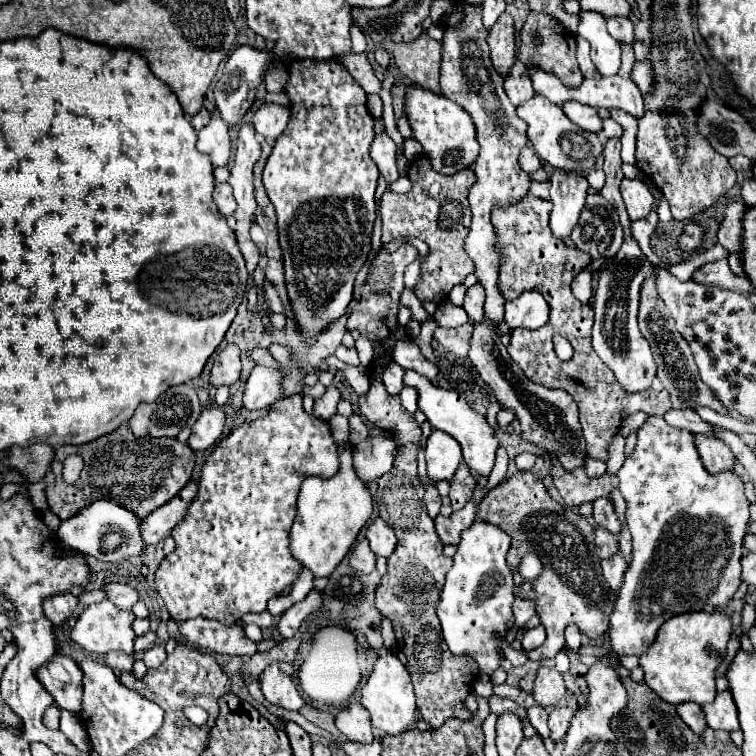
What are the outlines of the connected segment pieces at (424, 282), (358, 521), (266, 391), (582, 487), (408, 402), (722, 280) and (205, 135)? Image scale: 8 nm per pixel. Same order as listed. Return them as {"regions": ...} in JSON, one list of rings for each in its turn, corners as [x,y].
{"regions":[[[[417,156],[409,166],[409,180],[413,190],[409,194],[386,191],[381,198],[379,210],[383,220],[383,244],[415,236],[421,238],[429,246],[429,254],[425,258],[425,272],[415,288],[415,296],[425,302],[431,300],[441,304],[443,298],[451,292],[453,286],[463,284],[465,276],[475,270],[473,260],[465,254],[465,238],[469,234],[471,224],[471,208],[469,208],[469,188],[475,184],[473,170],[461,170],[453,176],[441,176],[433,172],[427,156]]],[[[339,444],[339,472],[333,478],[307,478],[301,484],[297,498],[297,514],[289,532],[291,554],[293,558],[313,572],[315,578],[329,576],[333,568],[345,558],[353,546],[359,530],[373,514],[373,500],[367,486],[357,478],[353,470],[353,452],[351,444]]],[[[253,368],[251,376],[245,382],[243,408],[245,410],[263,410],[281,398],[281,374],[273,368]]],[[[549,454],[549,458],[551,458],[551,476],[553,476],[553,482],[555,482],[555,488],[559,490],[561,498],[565,500],[567,506],[579,506],[579,504],[583,504],[583,502],[593,502],[593,500],[599,498],[599,496],[609,498],[609,492],[613,492],[613,490],[619,486],[619,478],[617,478],[615,474],[605,472],[605,474],[599,476],[599,478],[589,478],[587,472],[585,472],[585,468],[565,470],[565,468],[557,462],[557,456],[551,456],[551,454]]],[[[405,386],[403,390],[401,390],[401,404],[403,404],[403,408],[405,410],[409,410],[409,412],[415,412],[419,406],[417,406],[417,388],[413,388],[413,386]]],[[[717,260],[711,264],[701,266],[695,274],[695,280],[699,282],[707,282],[707,284],[719,284],[721,288],[727,290],[739,290],[739,292],[753,292],[753,286],[745,280],[745,278],[737,278],[731,270],[727,260]]],[[[213,116],[211,122],[199,130],[197,150],[205,152],[211,158],[213,166],[225,166],[231,156],[231,140],[229,140],[229,126],[219,118]]]]}

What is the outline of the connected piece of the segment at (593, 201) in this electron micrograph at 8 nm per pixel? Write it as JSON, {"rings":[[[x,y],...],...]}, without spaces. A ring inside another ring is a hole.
{"rings":[[[589,194],[571,240],[593,260],[613,258],[623,244],[623,226],[617,210],[601,194]]]}

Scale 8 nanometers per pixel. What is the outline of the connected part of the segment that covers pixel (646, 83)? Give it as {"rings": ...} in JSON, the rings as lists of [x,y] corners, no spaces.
{"rings":[[[649,60],[645,62],[635,62],[631,78],[635,80],[635,84],[639,86],[639,90],[645,94],[649,92],[649,88],[653,88],[653,72],[649,72]]]}

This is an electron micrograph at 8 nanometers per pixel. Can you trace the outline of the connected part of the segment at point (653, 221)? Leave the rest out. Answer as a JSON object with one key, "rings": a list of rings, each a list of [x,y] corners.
{"rings":[[[653,210],[651,216],[647,216],[645,220],[631,222],[631,236],[637,240],[639,248],[641,248],[643,254],[647,256],[647,260],[651,260],[651,262],[659,262],[659,264],[661,264],[661,260],[653,254],[653,250],[651,250],[651,246],[649,246],[649,238],[651,238],[653,230],[657,228],[657,224],[659,224],[659,220],[657,220],[657,212]]]}

